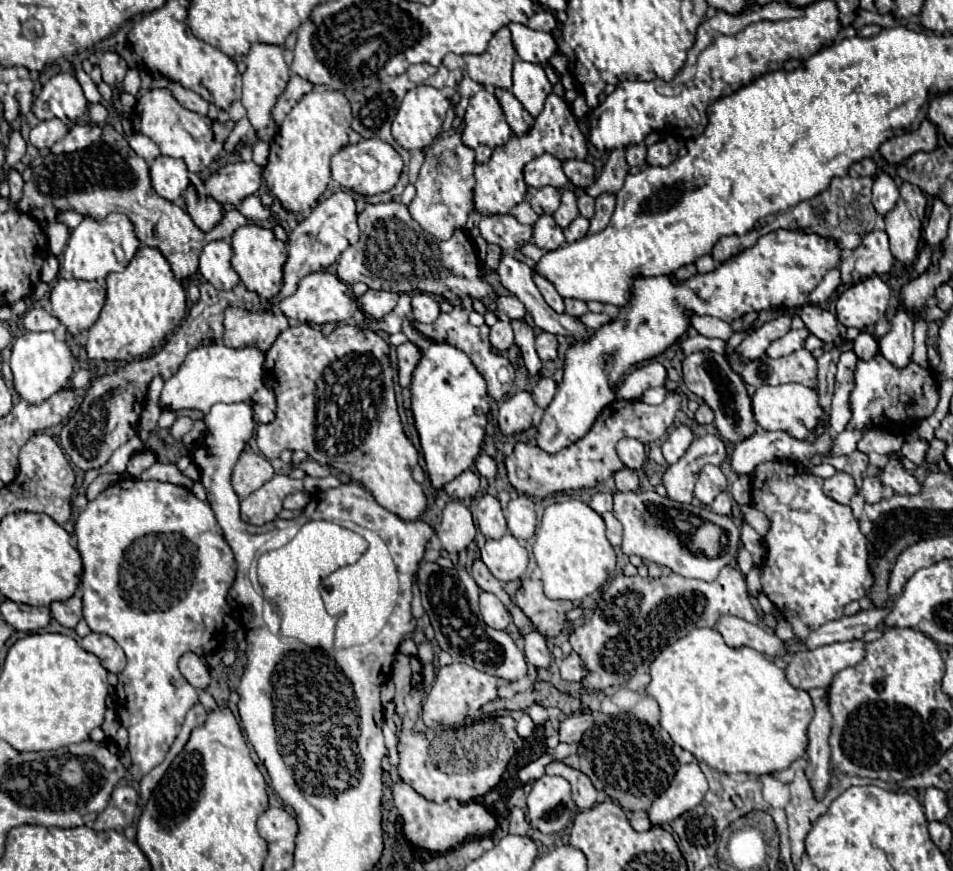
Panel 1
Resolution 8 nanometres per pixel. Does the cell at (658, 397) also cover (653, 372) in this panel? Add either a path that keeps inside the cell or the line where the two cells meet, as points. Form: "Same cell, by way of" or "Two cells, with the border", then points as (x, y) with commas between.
Two cells, with the border (643, 399), (645, 392), (648, 392), (651, 388), (656, 388), (664, 384), (667, 384)

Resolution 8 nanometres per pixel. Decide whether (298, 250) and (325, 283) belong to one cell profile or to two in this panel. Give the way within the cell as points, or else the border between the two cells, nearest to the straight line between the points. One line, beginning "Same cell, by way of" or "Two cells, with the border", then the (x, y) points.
Two cells, with the border (275, 303), (279, 303), (283, 298), (294, 294), (300, 281), (305, 279), (305, 276), (315, 272), (327, 271)

